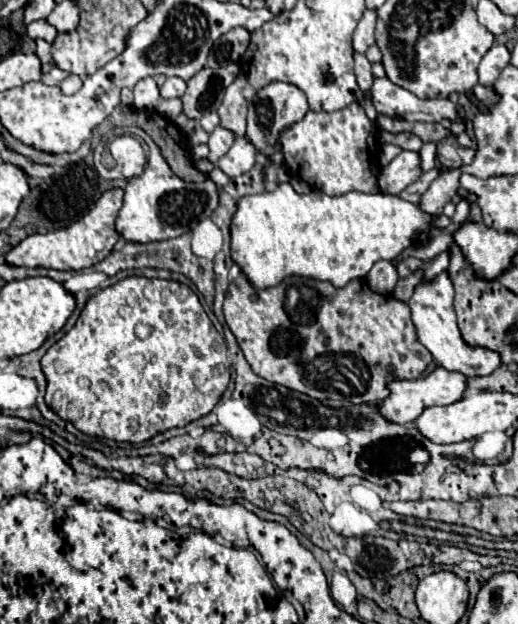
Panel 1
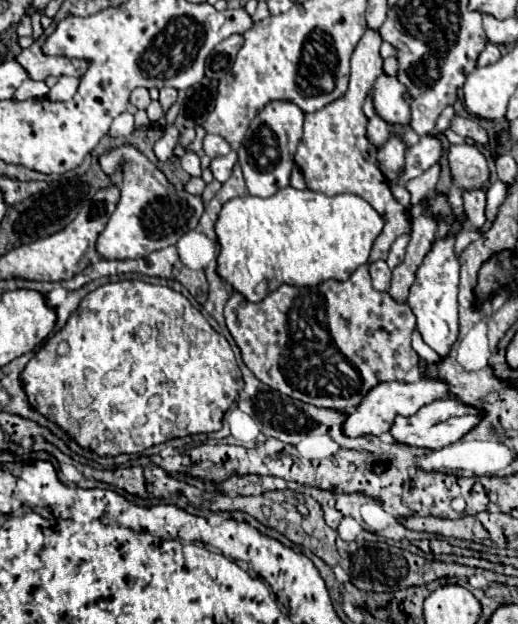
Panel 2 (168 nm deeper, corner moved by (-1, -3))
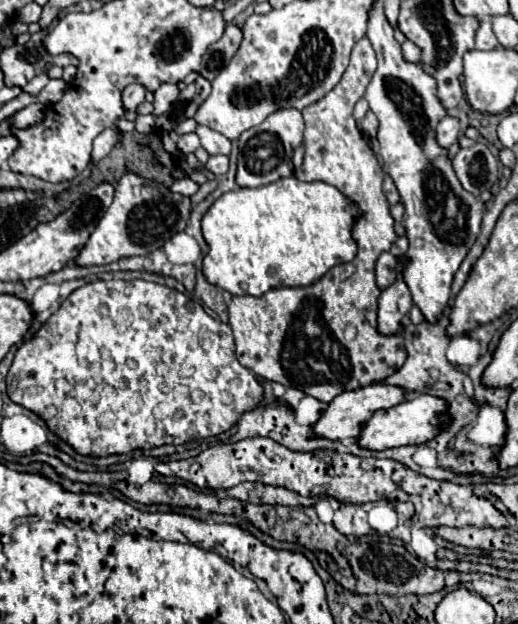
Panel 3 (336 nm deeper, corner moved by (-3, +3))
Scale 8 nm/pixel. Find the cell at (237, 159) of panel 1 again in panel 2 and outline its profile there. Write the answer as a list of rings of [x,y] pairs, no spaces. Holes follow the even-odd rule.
[[[231,151],[229,155],[223,155],[223,157],[217,157],[211,161],[211,173],[217,181],[227,181],[231,177],[231,171],[233,171],[233,165],[237,163],[237,153]]]

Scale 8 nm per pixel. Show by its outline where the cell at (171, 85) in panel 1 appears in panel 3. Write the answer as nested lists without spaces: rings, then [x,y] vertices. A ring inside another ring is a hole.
[[[163,83],[163,85],[155,91],[155,101],[153,101],[153,105],[155,105],[155,115],[161,115],[161,113],[169,111],[171,105],[173,105],[173,101],[177,99],[177,95],[179,95],[177,85],[173,85],[173,83]]]

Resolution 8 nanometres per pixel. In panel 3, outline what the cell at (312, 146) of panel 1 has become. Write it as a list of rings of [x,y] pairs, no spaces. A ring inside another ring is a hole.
[[[367,37],[359,39],[351,51],[351,61],[347,71],[343,73],[341,81],[327,93],[321,101],[309,105],[303,109],[303,119],[305,119],[305,159],[303,165],[295,169],[295,177],[299,181],[325,181],[333,187],[337,187],[351,203],[359,207],[361,217],[353,221],[353,239],[357,243],[357,255],[349,263],[341,263],[331,267],[317,283],[309,287],[279,287],[271,289],[263,297],[233,297],[229,305],[229,325],[233,329],[235,345],[237,345],[237,359],[243,367],[251,369],[255,375],[277,381],[283,387],[295,387],[301,389],[305,395],[311,395],[323,403],[329,403],[333,397],[337,397],[343,391],[359,389],[365,385],[371,385],[375,381],[383,381],[397,369],[407,359],[407,351],[403,347],[403,337],[401,333],[397,335],[381,335],[377,331],[377,297],[379,297],[379,287],[375,285],[375,261],[383,251],[389,251],[393,241],[397,239],[393,231],[393,217],[389,213],[389,203],[381,191],[383,183],[383,169],[377,163],[367,139],[361,135],[361,131],[355,125],[353,119],[353,105],[363,97],[373,73],[377,69],[377,59],[375,51],[369,43]],[[353,325],[357,329],[357,335],[353,341],[347,341],[343,337],[345,327]]]

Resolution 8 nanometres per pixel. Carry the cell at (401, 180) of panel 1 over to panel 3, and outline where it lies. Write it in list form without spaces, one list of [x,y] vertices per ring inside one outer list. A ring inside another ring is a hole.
[[[445,117],[441,119],[439,127],[437,127],[437,141],[441,147],[449,147],[451,143],[455,143],[459,139],[459,119],[457,117]]]

